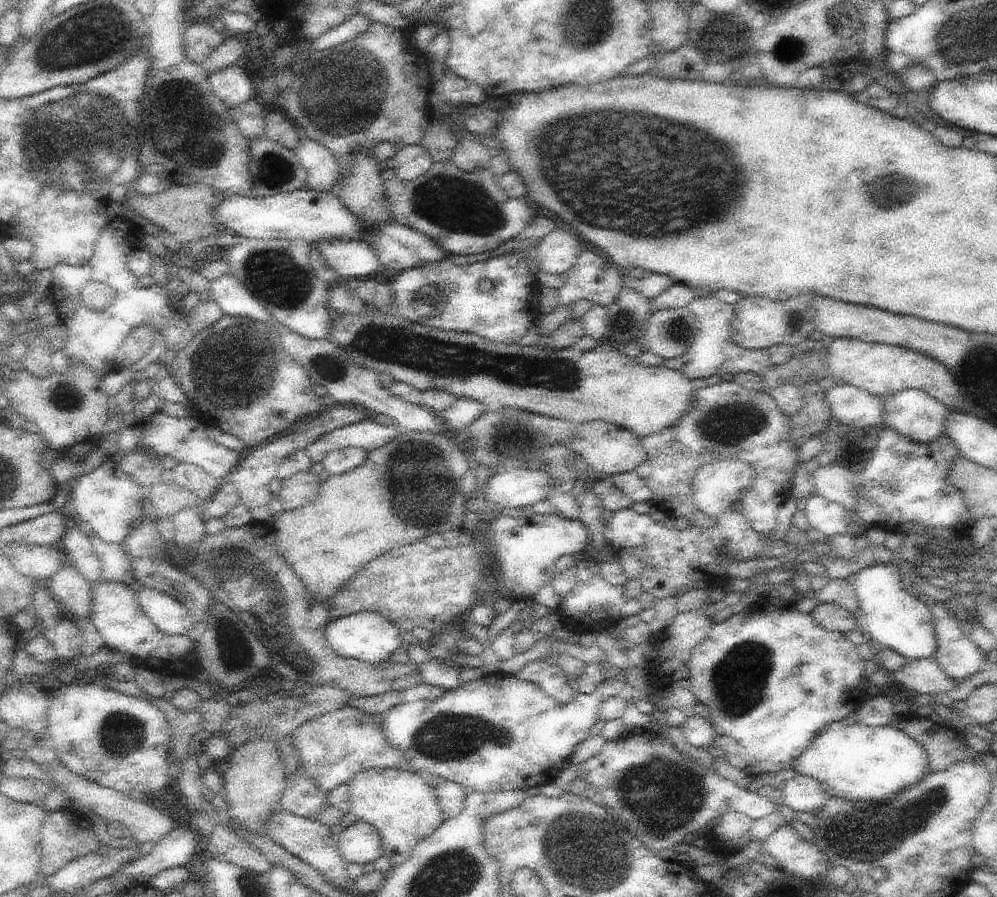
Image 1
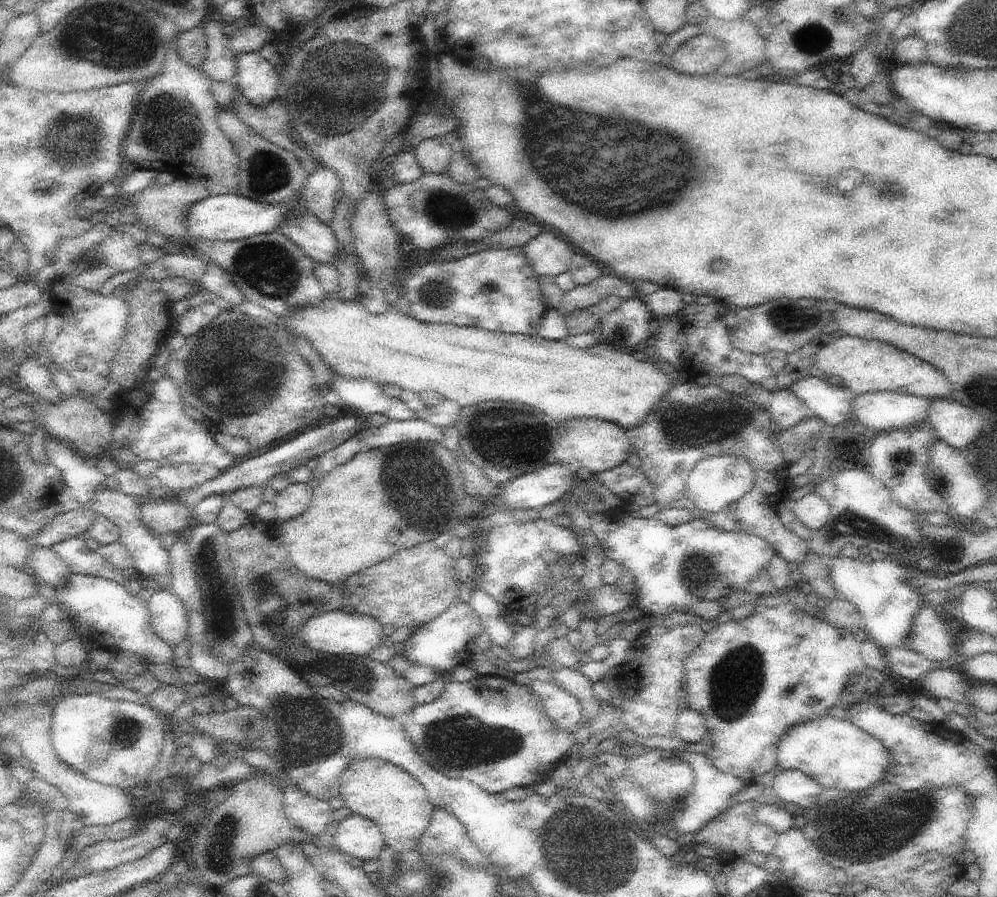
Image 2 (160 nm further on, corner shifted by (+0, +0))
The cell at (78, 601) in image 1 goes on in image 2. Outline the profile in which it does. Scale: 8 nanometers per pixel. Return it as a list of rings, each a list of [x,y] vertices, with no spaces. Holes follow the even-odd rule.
[[[31,540],[31,546],[29,564],[31,573],[37,580],[45,582],[55,590],[64,588],[66,580],[72,574],[72,568],[53,549],[38,546],[34,540]]]

